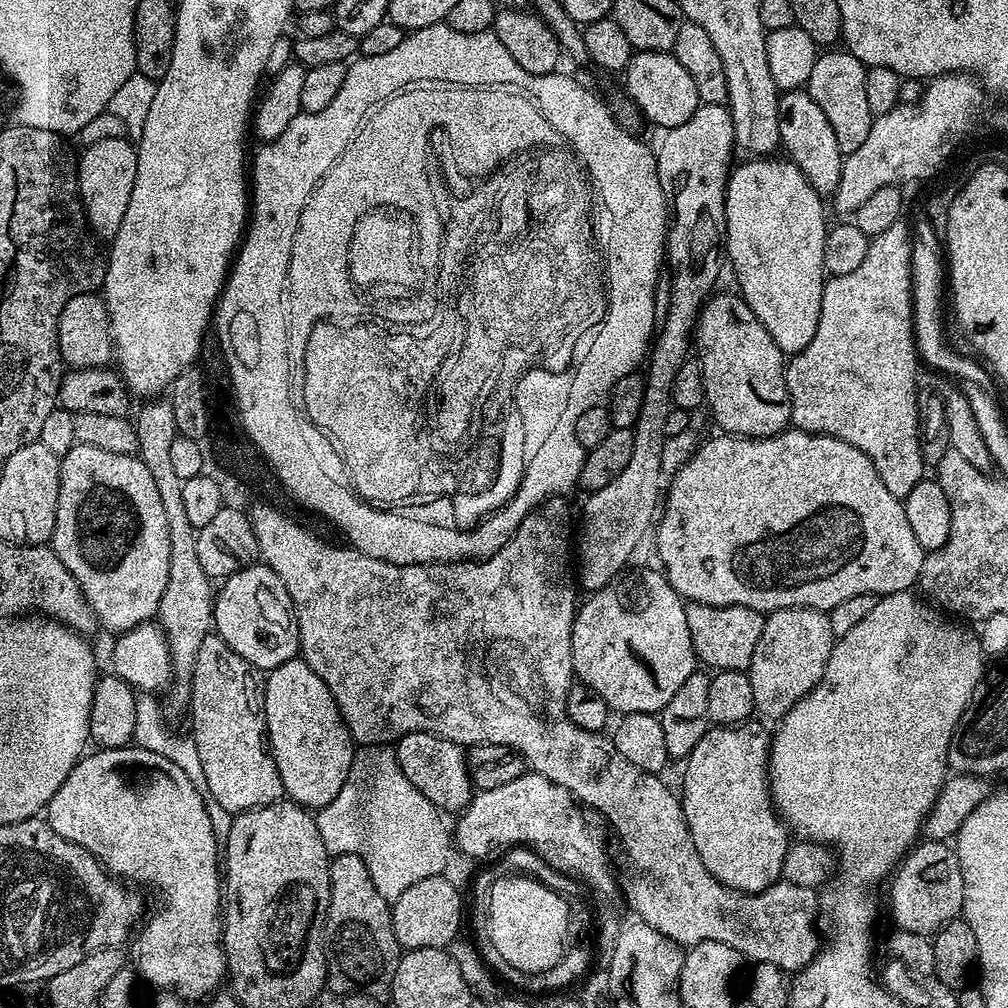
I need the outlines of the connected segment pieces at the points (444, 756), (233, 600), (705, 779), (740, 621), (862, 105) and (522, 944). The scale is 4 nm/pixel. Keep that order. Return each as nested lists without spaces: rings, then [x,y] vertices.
[[[408,732],[395,741],[394,751],[402,774],[406,774],[412,785],[441,813],[459,814],[467,808],[474,789],[468,773],[468,758],[461,745],[434,732]]]
[[[263,562],[238,570],[219,585],[212,606],[215,635],[221,636],[258,670],[271,670],[282,662],[297,659],[300,650],[300,627],[296,621],[294,602],[278,574]]]
[[[752,723],[709,727],[702,742],[694,746],[683,765],[684,817],[690,838],[698,850],[698,858],[702,858],[702,866],[706,866],[706,870],[710,870],[718,882],[741,894],[761,892],[777,883],[781,879],[783,860],[790,845],[790,830],[780,819],[772,803],[772,791],[768,789],[770,732],[762,725]]]
[[[689,603],[686,607],[686,627],[690,629],[690,642],[701,665],[721,672],[743,672],[754,658],[754,646],[762,638],[765,613],[746,606],[712,606]]]
[[[824,50],[819,53],[806,90],[814,102],[822,109],[822,114],[830,121],[834,129],[834,138],[838,138],[838,150],[841,154],[849,156],[866,142],[870,134],[870,126],[873,122],[873,114],[866,99],[866,74],[868,68],[854,54],[847,50],[832,52],[836,50]]]
[[[527,875],[506,876],[496,880],[489,891],[488,916],[490,939],[495,949],[509,964],[513,973],[541,973],[550,970],[563,956],[567,934],[570,904],[552,888],[547,888],[543,879],[532,879]]]

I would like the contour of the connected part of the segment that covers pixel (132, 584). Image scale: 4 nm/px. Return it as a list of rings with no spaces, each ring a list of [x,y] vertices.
[[[76,444],[62,457],[56,521],[50,546],[58,554],[62,566],[66,566],[66,570],[70,570],[70,574],[74,574],[74,582],[78,582],[86,602],[90,602],[101,629],[109,628],[114,632],[113,634],[125,633],[140,624],[149,623],[159,613],[162,590],[166,590],[166,578],[170,578],[170,530],[166,524],[166,510],[162,510],[162,498],[158,498],[158,486],[154,486],[154,474],[150,474],[150,470],[146,470],[139,455],[110,454],[110,450],[97,450],[94,446]]]

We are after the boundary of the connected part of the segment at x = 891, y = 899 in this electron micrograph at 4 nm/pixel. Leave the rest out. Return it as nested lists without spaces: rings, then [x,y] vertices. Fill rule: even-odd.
[[[939,840],[917,843],[896,865],[888,886],[888,908],[899,931],[928,936],[963,913],[962,866],[956,857],[955,847]]]

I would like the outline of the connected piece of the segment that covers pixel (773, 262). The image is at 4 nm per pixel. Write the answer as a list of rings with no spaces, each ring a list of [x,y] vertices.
[[[748,158],[745,164],[737,163],[728,175],[728,185],[724,195],[726,202],[726,260],[730,265],[730,272],[732,268],[733,274],[736,275],[736,284],[740,287],[737,288],[739,295],[743,296],[744,301],[750,306],[750,310],[754,310],[758,322],[762,322],[762,326],[766,326],[766,330],[770,330],[770,338],[774,338],[774,342],[785,354],[795,354],[806,350],[806,346],[810,346],[810,338],[814,338],[814,330],[818,330],[818,318],[822,310],[822,290],[826,279],[824,239],[828,228],[826,223],[824,224],[825,201],[816,193],[814,186],[810,186],[810,182],[806,182],[806,174],[802,174],[802,170],[798,170],[794,161],[787,158],[776,159]]]

